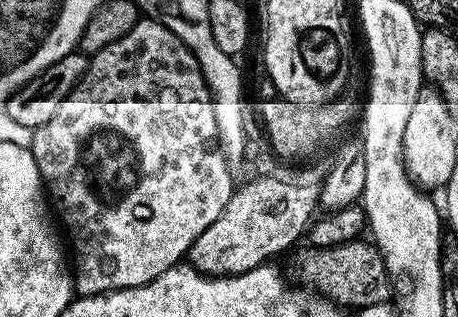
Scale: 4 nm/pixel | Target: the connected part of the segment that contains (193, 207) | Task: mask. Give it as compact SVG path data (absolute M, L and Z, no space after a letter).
M139 19L136 27L132 27L132 31L124 35L124 39L116 39L116 43L104 47L89 58L86 73L77 87L64 99L64 103L60 103L56 115L52 115L48 123L34 130L29 151L36 159L36 167L42 176L42 184L57 220L62 220L70 229L78 229L74 233L74 261L72 260L78 297L95 297L101 293L110 293L113 289L147 285L164 271L174 268L189 254L190 244L224 211L236 188L236 180L230 174L232 166L223 155L218 142L214 99L200 71L198 60L194 58L192 51L188 51L188 47L184 47L179 37L172 35L168 27L153 19Z

